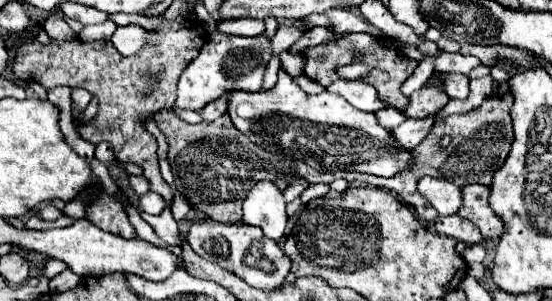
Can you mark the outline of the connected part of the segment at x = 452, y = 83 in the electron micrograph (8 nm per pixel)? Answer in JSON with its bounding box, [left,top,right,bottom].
[427,73,469,99]

